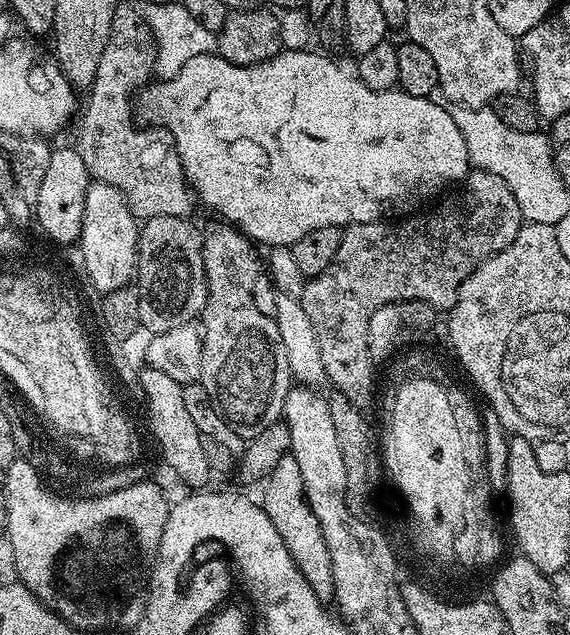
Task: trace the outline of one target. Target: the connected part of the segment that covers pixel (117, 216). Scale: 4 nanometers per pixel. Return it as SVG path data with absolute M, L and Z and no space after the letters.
M90 183L83 202L83 226L81 227L81 260L85 263L84 275L97 292L106 294L126 287L125 280L132 281L137 266L137 239L139 221L131 214L123 194L115 186Z

